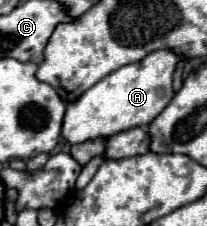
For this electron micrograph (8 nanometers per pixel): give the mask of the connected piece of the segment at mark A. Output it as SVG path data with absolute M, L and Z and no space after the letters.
M166 48L150 52L140 62L126 64L108 74L90 90L86 90L76 102L68 104L62 136L70 144L80 144L98 136L112 136L134 126L148 126L166 108L166 104L170 104L174 96L172 74L176 70L176 64L182 60L186 60L182 54Z

